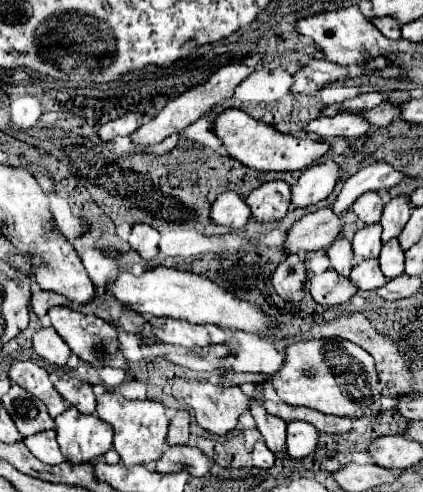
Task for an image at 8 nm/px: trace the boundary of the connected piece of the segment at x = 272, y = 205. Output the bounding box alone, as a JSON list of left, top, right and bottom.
[247,179,291,221]

